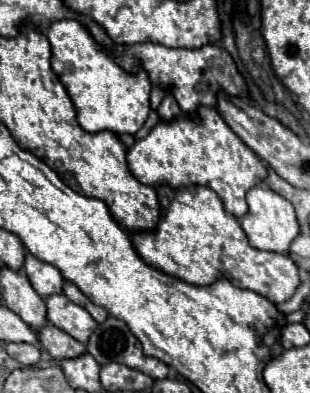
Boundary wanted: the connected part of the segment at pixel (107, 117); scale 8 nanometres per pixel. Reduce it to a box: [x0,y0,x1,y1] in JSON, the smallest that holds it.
[45,19,151,135]

